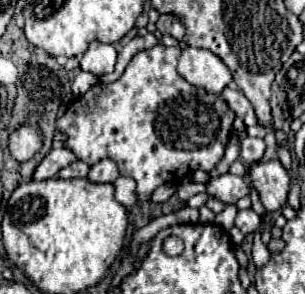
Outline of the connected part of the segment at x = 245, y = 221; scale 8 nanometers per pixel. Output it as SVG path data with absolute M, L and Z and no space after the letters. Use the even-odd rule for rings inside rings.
M249 208L249 210L239 210L237 212L237 220L235 226L243 232L243 234L251 234L257 232L261 228L261 218Z

